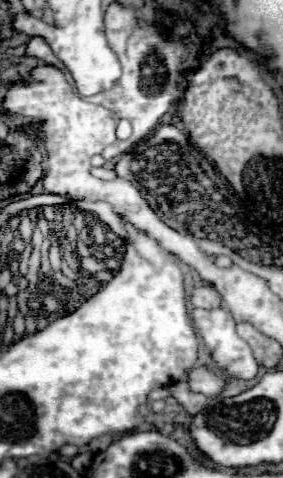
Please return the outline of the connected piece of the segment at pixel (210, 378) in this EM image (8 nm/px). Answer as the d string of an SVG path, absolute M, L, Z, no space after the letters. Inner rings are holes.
M193 368L185 378L189 380L189 386L195 392L203 392L209 398L213 398L225 390L225 380L221 380L219 374L209 368Z

